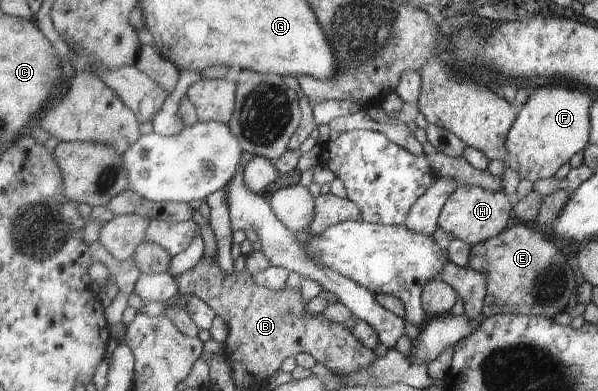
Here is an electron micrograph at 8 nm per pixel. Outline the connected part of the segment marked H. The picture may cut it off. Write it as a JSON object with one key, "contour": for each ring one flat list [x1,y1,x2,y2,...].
{"contour":[[459,185,444,202,438,226,451,232,455,238,476,245,505,231,509,218,511,218,511,202,505,191,492,191,477,185]]}

